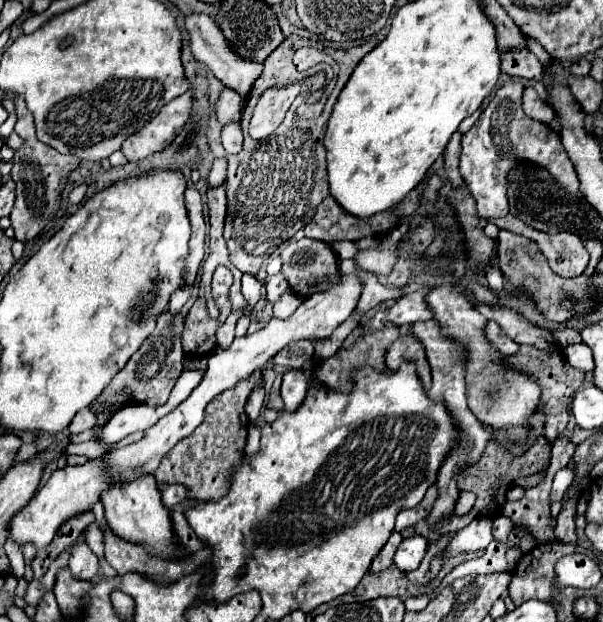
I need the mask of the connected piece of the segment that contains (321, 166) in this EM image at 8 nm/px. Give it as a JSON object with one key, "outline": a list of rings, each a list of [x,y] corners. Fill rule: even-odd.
{"outline":[[[290,36],[264,60],[262,76],[256,80],[246,100],[244,116],[240,121],[244,138],[242,152],[236,156],[228,156],[228,180],[226,180],[228,214],[226,214],[226,226],[224,226],[224,240],[228,244],[230,262],[240,272],[248,272],[256,276],[262,262],[282,242],[286,242],[300,228],[304,228],[312,220],[316,206],[330,194],[328,170],[326,170],[326,148],[322,142],[326,134],[330,110],[332,110],[332,104],[336,102],[336,96],[348,82],[352,70],[372,48],[374,48],[374,42],[368,42],[364,46],[356,46],[350,50],[332,50],[332,48],[324,48],[320,42],[312,42],[302,36]],[[302,46],[316,46],[320,50],[326,50],[340,66],[336,90],[328,98],[324,112],[316,120],[298,120],[296,109],[303,102],[298,102],[297,97],[287,111],[282,126],[274,134],[270,134],[264,140],[250,138],[249,123],[258,98],[264,90],[268,86],[284,86],[284,84],[298,81],[298,72],[292,62],[292,56]]]}

